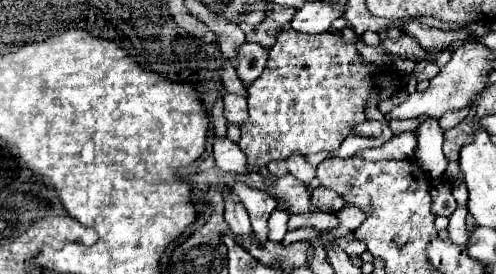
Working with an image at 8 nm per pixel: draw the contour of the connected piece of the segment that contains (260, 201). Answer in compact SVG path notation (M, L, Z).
M234 184L234 186L230 186L230 190L238 196L238 202L248 210L252 230L254 230L258 242L266 242L268 240L266 222L268 222L270 212L276 208L276 200L272 196L268 196L266 192L254 190L246 184Z

